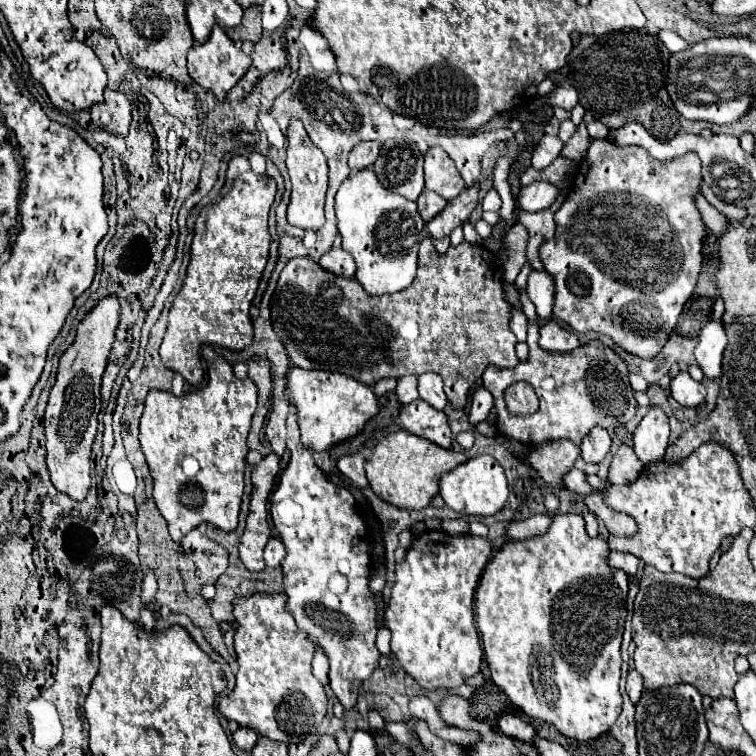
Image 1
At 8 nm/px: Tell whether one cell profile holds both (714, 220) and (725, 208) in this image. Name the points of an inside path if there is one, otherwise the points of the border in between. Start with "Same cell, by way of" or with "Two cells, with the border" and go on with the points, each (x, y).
Two cells, with the border (702, 194), (706, 198), (706, 200), (711, 205), (713, 205), (717, 210), (723, 213), (729, 221)

